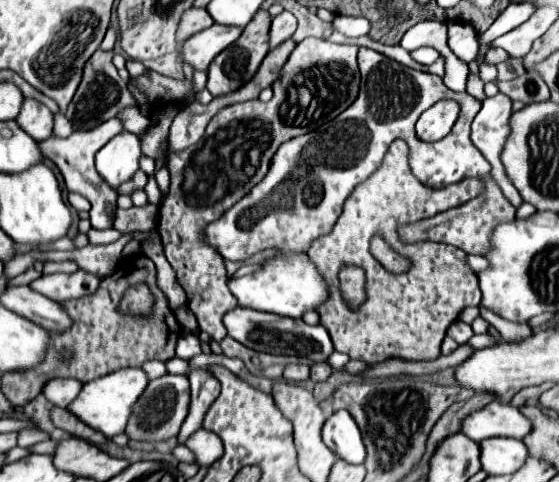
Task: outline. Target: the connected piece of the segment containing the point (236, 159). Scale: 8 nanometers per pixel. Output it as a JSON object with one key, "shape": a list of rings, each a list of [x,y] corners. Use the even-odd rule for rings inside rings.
{"shape":[[[324,38],[302,40],[284,64],[280,78],[272,84],[272,100],[248,100],[222,108],[206,126],[204,138],[180,152],[170,152],[170,148],[166,148],[164,154],[162,144],[168,144],[170,124],[186,104],[158,102],[150,110],[150,126],[140,136],[142,152],[154,160],[160,156],[170,170],[170,190],[160,206],[157,231],[164,242],[164,254],[176,272],[178,284],[186,290],[187,306],[194,312],[200,330],[210,334],[216,342],[226,336],[222,318],[236,306],[236,298],[228,290],[222,256],[202,240],[200,232],[264,178],[270,158],[282,142],[320,128],[356,100],[360,86],[356,54],[358,46],[334,44]]]}

